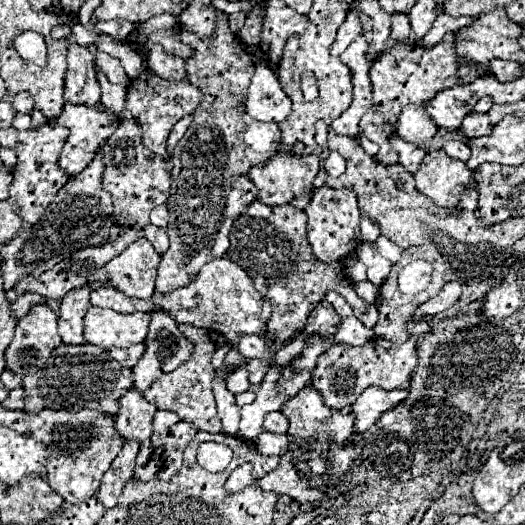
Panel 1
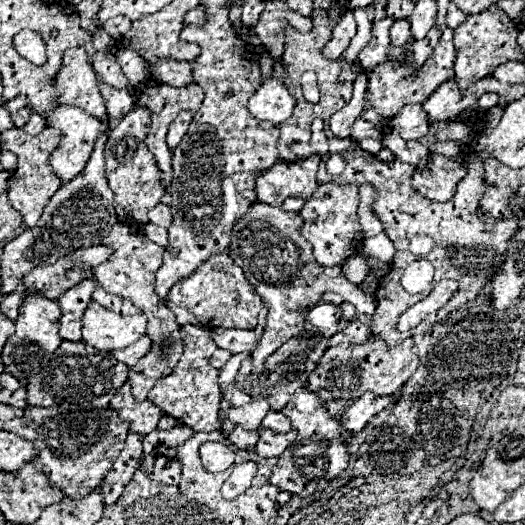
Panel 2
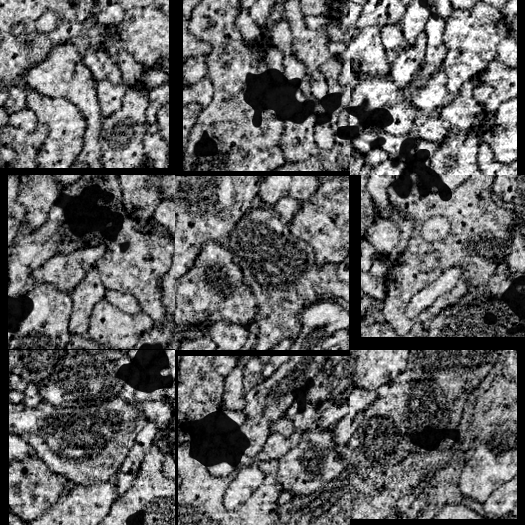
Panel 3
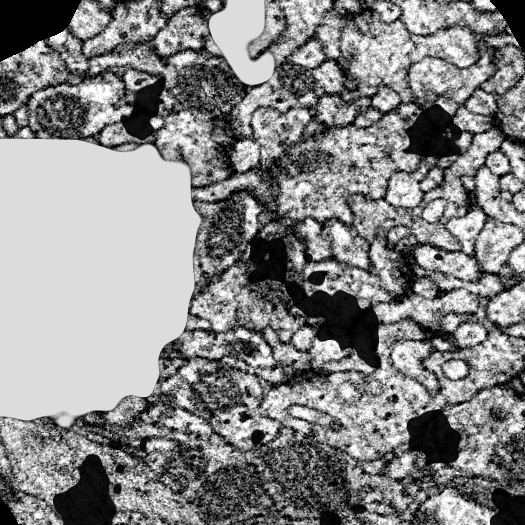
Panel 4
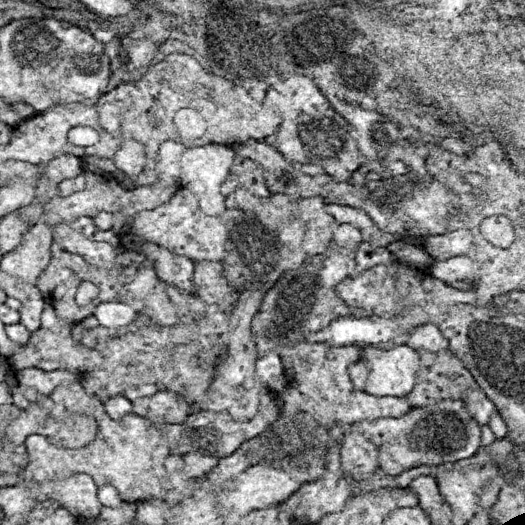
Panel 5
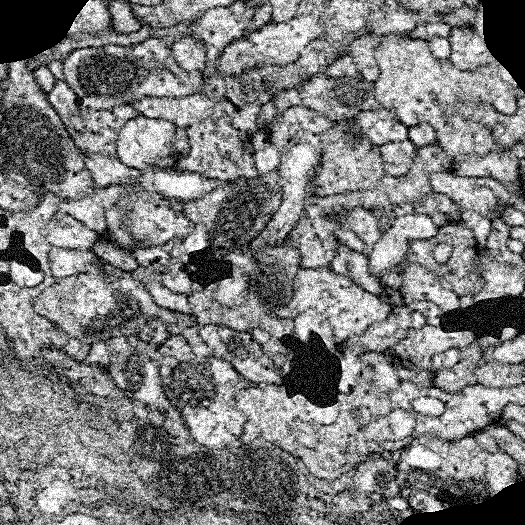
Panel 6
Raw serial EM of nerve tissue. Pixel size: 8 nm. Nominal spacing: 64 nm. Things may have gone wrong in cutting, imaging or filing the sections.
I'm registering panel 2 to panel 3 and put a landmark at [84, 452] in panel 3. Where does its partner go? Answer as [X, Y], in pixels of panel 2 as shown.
[75, 453]

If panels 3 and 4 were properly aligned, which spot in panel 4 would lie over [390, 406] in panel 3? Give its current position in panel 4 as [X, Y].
[212, 459]

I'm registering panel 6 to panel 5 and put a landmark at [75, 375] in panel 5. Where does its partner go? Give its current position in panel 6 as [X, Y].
[461, 169]

